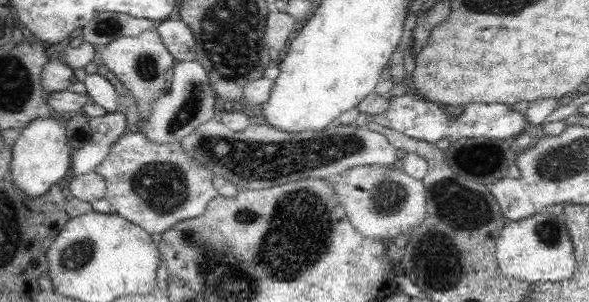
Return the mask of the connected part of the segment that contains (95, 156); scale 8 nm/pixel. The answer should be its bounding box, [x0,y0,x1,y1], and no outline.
[70,112,130,179]

